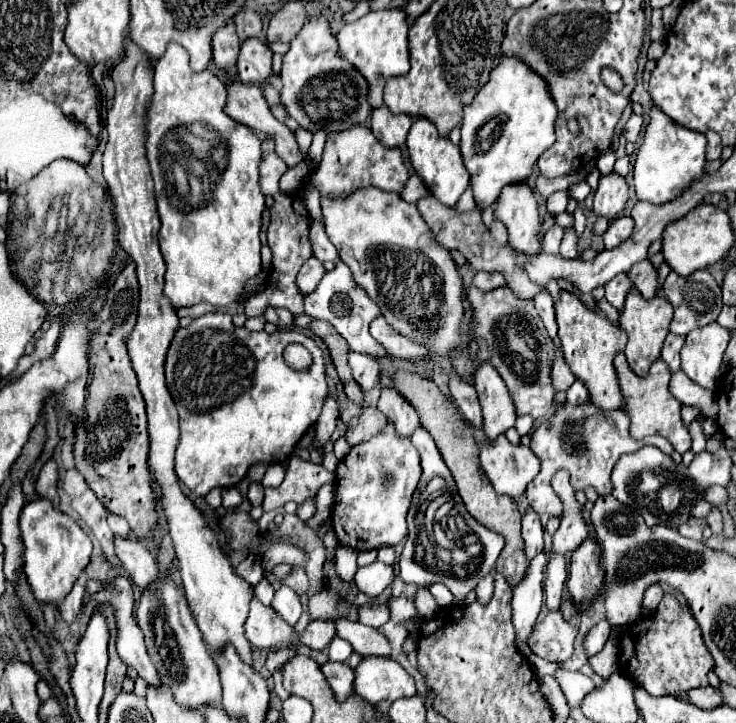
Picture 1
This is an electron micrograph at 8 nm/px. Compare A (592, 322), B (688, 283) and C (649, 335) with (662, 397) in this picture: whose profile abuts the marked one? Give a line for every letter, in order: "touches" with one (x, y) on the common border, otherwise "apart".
A: touches (617, 379)
B: apart
C: touches (637, 374)

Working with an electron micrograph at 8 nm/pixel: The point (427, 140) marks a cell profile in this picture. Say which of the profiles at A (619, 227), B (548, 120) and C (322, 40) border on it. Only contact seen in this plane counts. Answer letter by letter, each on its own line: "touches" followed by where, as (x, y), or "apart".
A: apart
B: touches (464, 164)
C: apart

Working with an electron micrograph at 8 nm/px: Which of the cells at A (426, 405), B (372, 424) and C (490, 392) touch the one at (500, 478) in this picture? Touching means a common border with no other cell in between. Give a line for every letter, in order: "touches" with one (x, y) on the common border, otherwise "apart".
A: touches (487, 477)
B: apart
C: touches (497, 436)

